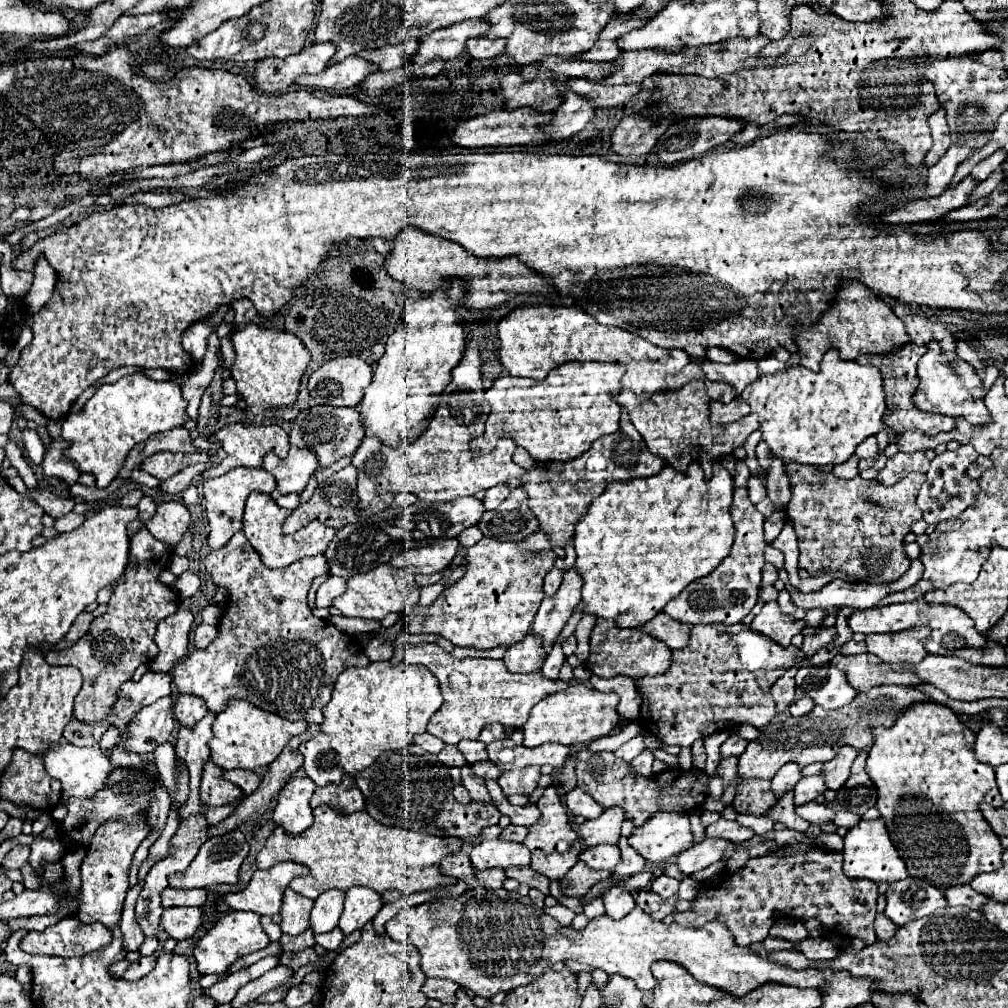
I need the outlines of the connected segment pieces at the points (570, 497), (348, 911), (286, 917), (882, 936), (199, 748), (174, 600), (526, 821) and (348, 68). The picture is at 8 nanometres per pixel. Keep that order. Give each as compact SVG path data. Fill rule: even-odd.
M621 411L621 427L613 435L605 435L591 445L591 451L583 453L579 459L567 463L541 463L531 471L521 475L521 487L527 491L529 507L539 521L541 531L547 533L549 543L553 547L565 547L573 537L573 527L583 513L587 513L591 501L599 497L605 487L613 481L631 481L653 477L663 469L663 459L653 455L643 437L637 433L633 423L629 421L627 411Z
M351 887L345 897L345 911L339 919L339 929L345 935L361 929L379 913L381 907L383 899L379 893L371 891L369 887Z
M287 889L283 897L281 907L281 931L287 935L299 935L309 929L309 913L311 913L313 901Z
M877 915L875 933L877 933L879 941L889 941L895 935L895 931L897 931L897 925L891 919L887 919L885 915Z
M207 713L193 729L181 727L177 735L177 761L187 767L189 771L189 795L183 807L179 809L179 819L187 819L191 815L197 815L201 811L201 799L199 799L199 783L201 783L201 773L203 765L209 759L209 739L213 737L211 725L215 721L215 713Z
M139 531L130 540L129 563L121 583L115 585L107 613L97 617L91 623L89 633L81 637L73 647L45 653L45 661L49 665L73 665L83 675L83 687L75 699L73 711L77 721L89 725L103 721L117 701L121 683L129 681L139 665L147 665L151 659L155 659L155 651L159 651L153 641L155 627L161 619L173 615L179 603L177 593L157 579L159 573L167 569L169 557L171 551L167 545L153 539L149 531Z
M486 780L485 783L488 791L491 791L495 803L497 803L497 809L499 809L503 815L509 815L513 825L529 827L529 825L533 825L533 823L539 821L539 809L537 809L536 804L530 803L525 806L515 806L507 803L507 799L503 797L502 789L497 780Z
M353 55L353 57L339 61L337 65L329 67L329 69L325 69L323 73L303 75L303 77L295 79L295 83L303 85L303 87L325 89L329 93L339 93L339 91L345 91L349 87L359 85L373 71L375 71L375 67L371 63Z

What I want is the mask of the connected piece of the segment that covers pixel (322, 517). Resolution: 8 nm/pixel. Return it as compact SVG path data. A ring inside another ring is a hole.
M347 465L339 473L331 475L327 481L323 481L315 489L313 497L307 503L299 505L291 513L291 517L287 517L287 521L283 525L283 533L291 535L291 533L299 531L301 527L309 525L311 521L321 521L321 523L325 523L325 525L329 525L333 529L341 529L341 527L349 525L349 523L357 523L359 521L359 513L357 513L359 509L357 507L359 507L359 497L357 497L357 469L353 465Z

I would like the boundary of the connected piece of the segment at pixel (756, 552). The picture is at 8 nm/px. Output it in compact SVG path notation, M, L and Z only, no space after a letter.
M743 487L735 489L733 503L731 503L731 517L733 517L733 527L735 527L735 541L733 541L729 557L723 559L721 565L713 573L693 581L671 603L667 603L667 607L663 609L665 615L689 625L697 625L697 623L733 625L733 623L739 623L753 609L753 605L759 599L761 569L765 565L765 557L763 557L763 549L767 545L763 537L765 517L749 501L747 489Z

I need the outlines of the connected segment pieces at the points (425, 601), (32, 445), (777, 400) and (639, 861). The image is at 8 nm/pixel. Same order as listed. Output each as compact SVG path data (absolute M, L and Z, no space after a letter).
M449 566L445 571L443 571L442 579L437 583L437 585L429 585L429 587L423 587L423 589L421 589L421 601L419 601L419 605L421 605L421 607L431 605L431 603L441 595L443 585L447 583L451 574L452 571Z
M29 428L24 429L22 432L22 438L25 445L25 450L29 456L29 459L37 465L41 465L43 462L43 456L45 454L45 448L42 444L37 433Z
M837 351L825 353L819 373L805 367L791 367L787 371L761 375L759 381L751 383L743 395L735 397L729 405L713 401L709 419L719 425L729 425L749 413L761 417L761 439L775 457L783 463L815 467L845 463L863 439L887 429L883 423L887 405L881 373L873 365L841 361Z
M623 837L619 839L619 849L621 849L621 861L617 863L615 871L613 871L613 877L615 879L627 879L639 871L645 869L647 861L643 857L637 855L637 851L633 851L633 847L629 843L623 843Z

